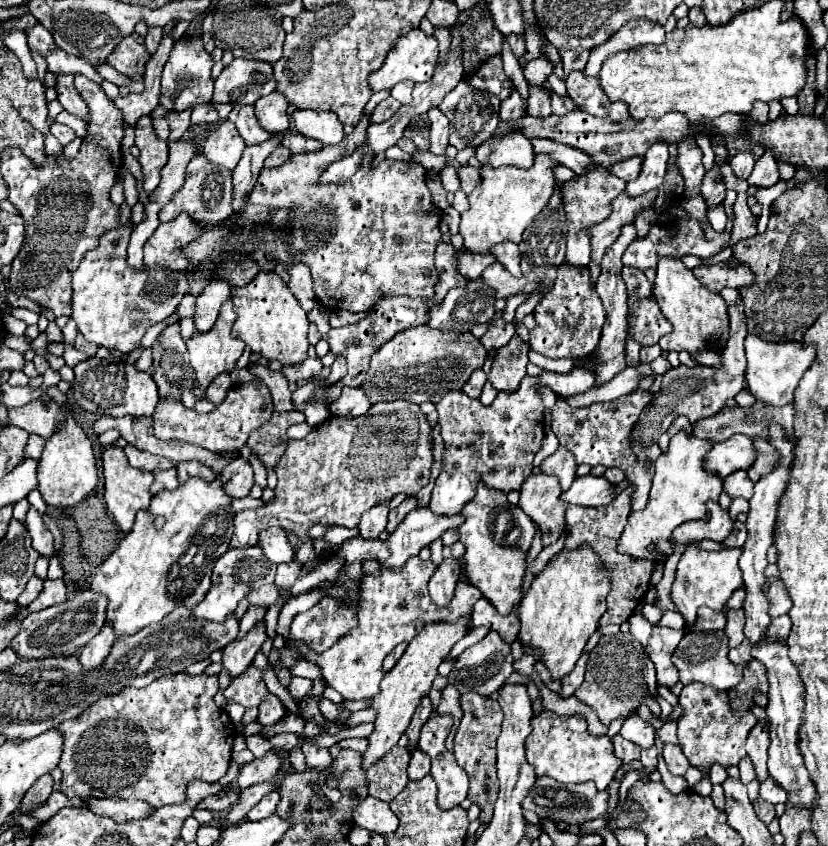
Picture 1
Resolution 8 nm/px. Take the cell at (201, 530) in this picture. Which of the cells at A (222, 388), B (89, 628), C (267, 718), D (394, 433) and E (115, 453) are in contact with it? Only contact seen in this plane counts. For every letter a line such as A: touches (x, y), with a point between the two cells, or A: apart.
A: apart
B: touches (105, 598)
C: apart
D: touches (232, 531)
E: touches (136, 514)

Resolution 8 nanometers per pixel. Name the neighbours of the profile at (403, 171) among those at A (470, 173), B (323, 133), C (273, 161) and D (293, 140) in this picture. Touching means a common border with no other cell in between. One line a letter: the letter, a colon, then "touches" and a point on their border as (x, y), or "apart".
A: apart
B: touches (337, 143)
C: touches (279, 165)
D: touches (307, 152)

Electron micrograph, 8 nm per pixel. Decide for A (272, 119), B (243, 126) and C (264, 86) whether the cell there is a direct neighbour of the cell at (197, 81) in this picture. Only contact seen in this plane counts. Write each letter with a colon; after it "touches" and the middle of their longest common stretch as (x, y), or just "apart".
A: apart
B: apart
C: touches (213, 91)

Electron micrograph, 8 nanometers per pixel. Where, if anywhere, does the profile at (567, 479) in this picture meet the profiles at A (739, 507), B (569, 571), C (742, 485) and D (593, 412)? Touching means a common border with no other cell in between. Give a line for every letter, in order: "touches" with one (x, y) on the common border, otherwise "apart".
A: apart
B: apart
C: apart
D: touches (571, 452)

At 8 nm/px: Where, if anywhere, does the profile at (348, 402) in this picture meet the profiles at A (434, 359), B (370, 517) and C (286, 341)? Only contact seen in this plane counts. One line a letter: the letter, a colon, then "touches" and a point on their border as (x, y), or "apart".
A: touches (366, 395)
B: apart
C: apart

